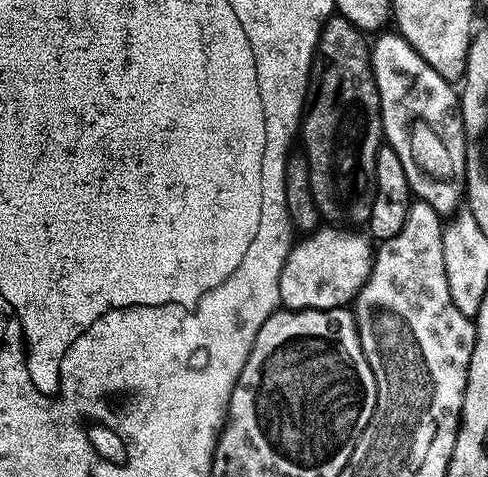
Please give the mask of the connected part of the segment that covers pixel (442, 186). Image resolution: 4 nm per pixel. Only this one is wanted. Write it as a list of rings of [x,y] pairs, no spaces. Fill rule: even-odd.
[[[380,32],[371,43],[372,71],[380,97],[380,115],[384,125],[384,138],[387,145],[398,152],[398,160],[402,160],[402,168],[406,168],[406,180],[410,184],[413,195],[426,201],[440,215],[448,216],[457,205],[456,197],[461,197],[465,189],[464,169],[466,168],[466,144],[464,143],[464,121],[460,115],[460,100],[453,83],[442,80],[414,48],[399,32]]]

